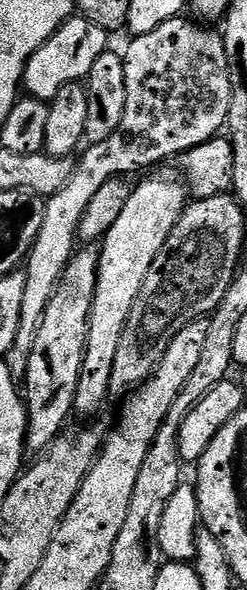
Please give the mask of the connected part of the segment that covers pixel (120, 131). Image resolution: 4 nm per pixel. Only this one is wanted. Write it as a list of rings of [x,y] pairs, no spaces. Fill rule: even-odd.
[[[178,16],[171,19],[169,22],[162,23],[161,26],[149,34],[134,37],[128,46],[127,52],[122,53],[123,61],[125,62],[125,114],[121,114],[121,126],[117,126],[117,130],[113,130],[113,134],[109,134],[109,138],[105,138],[105,142],[97,142],[82,149],[83,157],[78,157],[75,160],[75,169],[69,178],[69,182],[65,182],[65,186],[61,186],[61,190],[57,190],[57,194],[46,197],[43,206],[43,217],[41,218],[41,230],[37,230],[37,238],[31,247],[31,253],[27,256],[25,261],[25,294],[21,301],[21,320],[19,322],[19,329],[17,330],[16,345],[23,350],[30,349],[31,343],[39,326],[41,318],[45,314],[45,306],[49,306],[49,298],[53,298],[53,290],[55,284],[61,278],[61,274],[65,270],[65,266],[70,262],[73,253],[77,248],[77,237],[79,235],[79,223],[85,214],[85,210],[89,210],[89,202],[93,202],[93,198],[97,198],[97,190],[101,190],[101,186],[105,186],[105,182],[116,178],[126,177],[126,172],[139,172],[142,168],[151,168],[154,164],[159,164],[162,160],[174,161],[176,158],[188,152],[191,148],[201,146],[206,140],[212,140],[215,136],[220,135],[226,129],[227,115],[229,114],[229,102],[231,101],[231,71],[229,70],[229,58],[225,58],[225,42],[222,35],[215,29],[209,30],[207,26],[189,20],[185,17]]]

